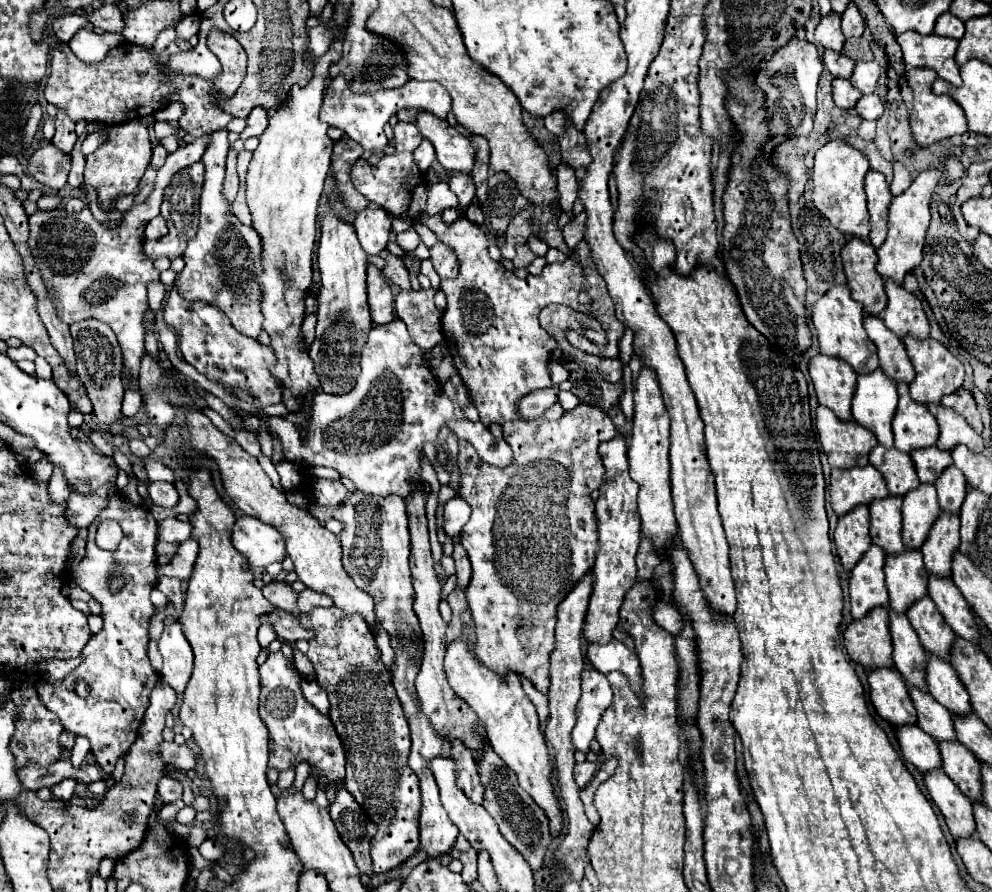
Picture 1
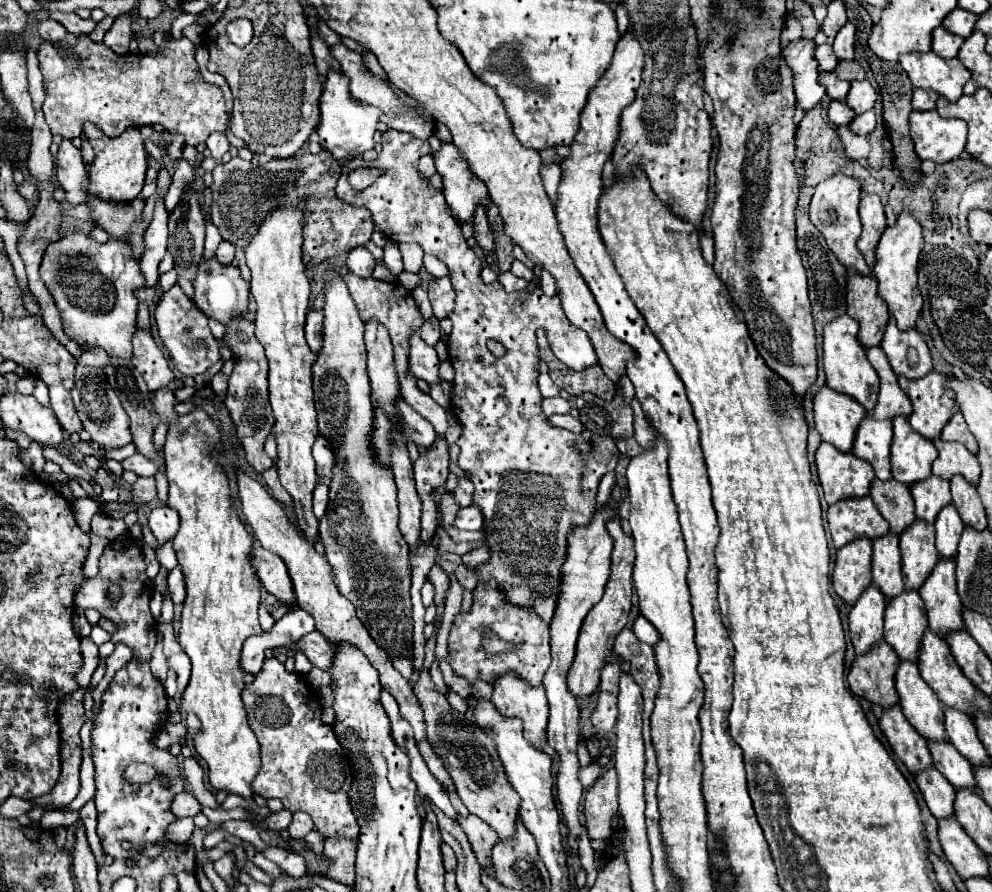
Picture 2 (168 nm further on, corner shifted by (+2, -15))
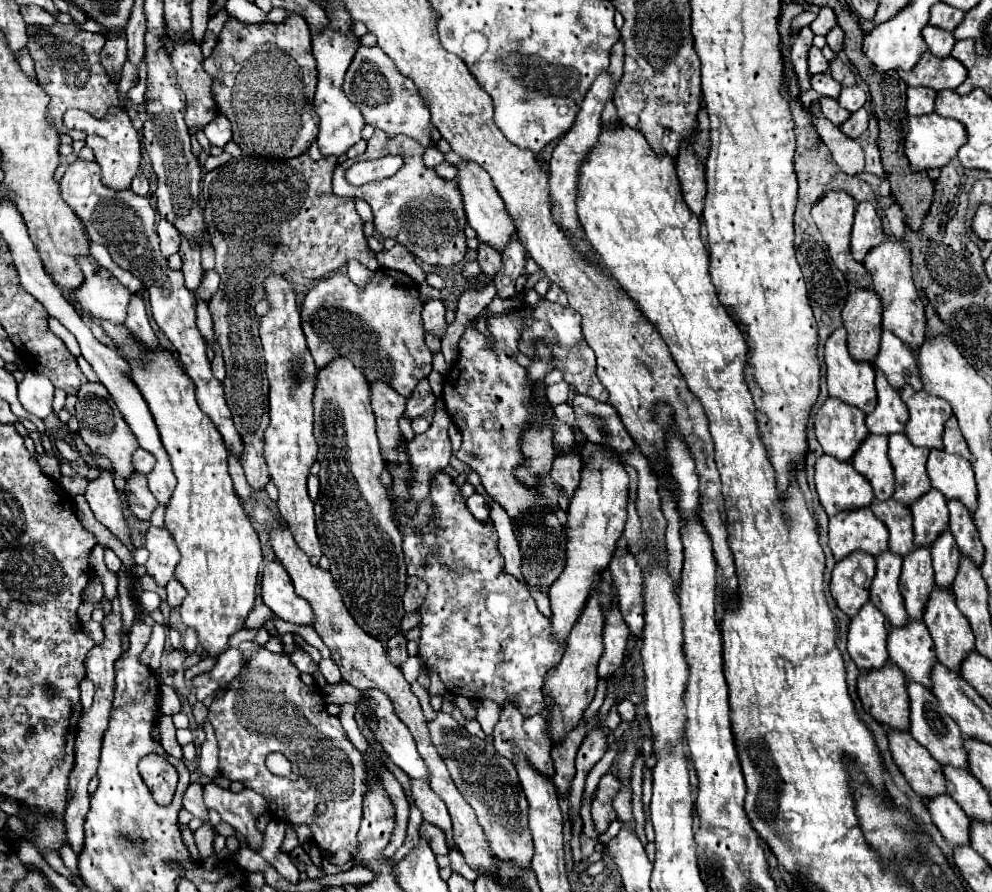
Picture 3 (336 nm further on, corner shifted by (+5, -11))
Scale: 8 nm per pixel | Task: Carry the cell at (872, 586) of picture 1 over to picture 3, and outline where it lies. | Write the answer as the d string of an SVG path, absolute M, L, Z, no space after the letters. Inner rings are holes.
M867 601L855 619L851 619L847 633L847 651L859 669L879 669L885 665L885 617L883 613Z

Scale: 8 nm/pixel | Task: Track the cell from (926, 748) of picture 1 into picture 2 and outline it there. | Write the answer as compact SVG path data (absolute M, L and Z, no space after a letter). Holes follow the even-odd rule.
M928 769L916 775L916 783L926 799L930 813L936 819L948 819L954 815L954 799L956 789L946 783L946 777L938 769Z

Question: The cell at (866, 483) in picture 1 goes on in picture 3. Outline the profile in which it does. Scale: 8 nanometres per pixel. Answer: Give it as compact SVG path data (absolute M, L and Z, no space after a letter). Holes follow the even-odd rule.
M869 507L841 511L829 517L829 547L837 561L853 551L877 555L887 547L887 537L887 527Z

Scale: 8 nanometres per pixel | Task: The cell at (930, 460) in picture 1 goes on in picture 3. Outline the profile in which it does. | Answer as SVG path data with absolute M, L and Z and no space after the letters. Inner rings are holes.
M931 487L931 491L927 491L917 501L913 501L911 513L915 527L915 543L927 543L927 547L949 525L947 499L939 495L935 487Z

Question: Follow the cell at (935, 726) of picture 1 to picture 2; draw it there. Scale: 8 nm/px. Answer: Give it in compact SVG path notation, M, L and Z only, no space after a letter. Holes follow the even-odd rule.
M928 741L934 767L956 787L956 789L976 789L972 765L956 751L952 743L934 743Z

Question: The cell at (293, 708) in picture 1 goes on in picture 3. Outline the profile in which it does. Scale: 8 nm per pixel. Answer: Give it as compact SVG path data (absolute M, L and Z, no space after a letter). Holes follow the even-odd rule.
M259 649L251 655L245 669L231 681L231 687L221 699L215 699L209 707L209 721L215 727L219 741L219 771L229 781L241 781L247 789L253 789L265 795L269 803L269 813L275 819L287 823L309 823L313 829L313 841L319 849L337 853L339 849L355 851L357 831L361 821L361 803L365 795L365 763L363 755L347 739L337 717L331 717L325 709L325 699L321 693L315 693L307 687L299 671L289 657L283 653L271 653ZM273 751L283 753L293 765L293 779L277 777L265 767L265 757ZM317 803L327 803L327 813L315 819Z

